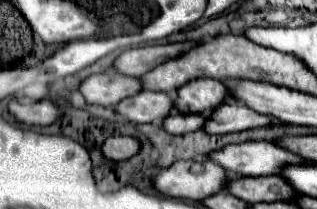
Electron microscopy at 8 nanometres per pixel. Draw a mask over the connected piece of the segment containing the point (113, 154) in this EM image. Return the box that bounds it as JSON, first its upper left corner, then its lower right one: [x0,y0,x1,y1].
[102,136,140,160]

